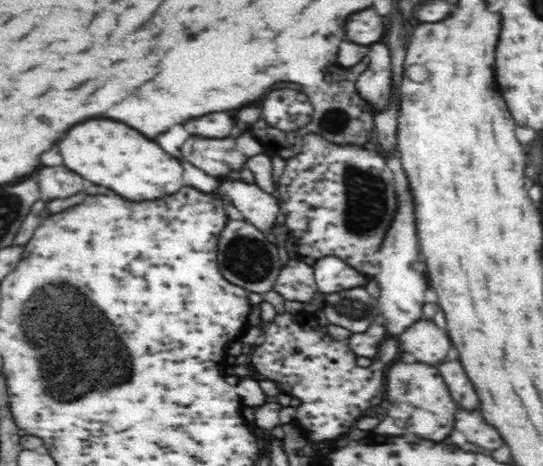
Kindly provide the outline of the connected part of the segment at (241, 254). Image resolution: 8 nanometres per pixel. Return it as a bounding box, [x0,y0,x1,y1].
[218,219,283,294]

